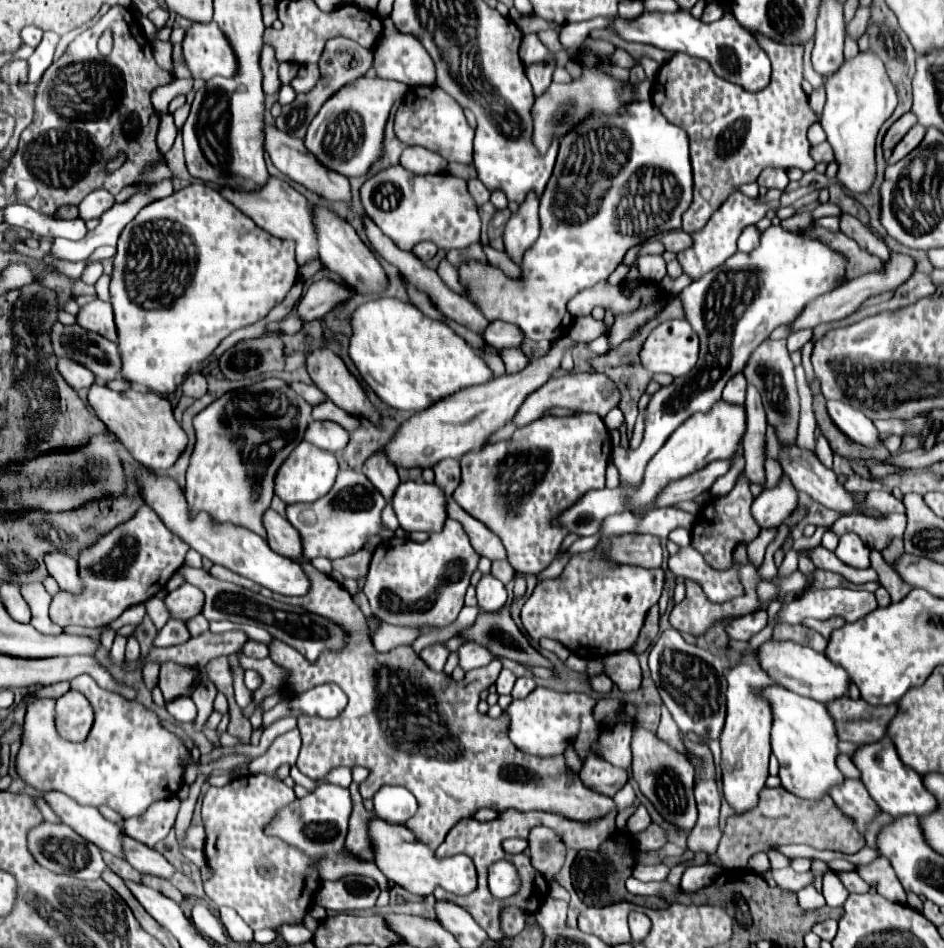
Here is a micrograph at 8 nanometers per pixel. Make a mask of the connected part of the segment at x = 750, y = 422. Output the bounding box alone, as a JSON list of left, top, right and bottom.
[744,387,766,483]

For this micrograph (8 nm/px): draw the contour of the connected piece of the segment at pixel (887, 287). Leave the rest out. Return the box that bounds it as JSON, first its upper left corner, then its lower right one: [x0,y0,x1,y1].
[792,251,916,331]

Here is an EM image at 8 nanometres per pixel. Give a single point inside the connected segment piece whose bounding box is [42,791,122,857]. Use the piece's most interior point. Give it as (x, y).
(88, 822)

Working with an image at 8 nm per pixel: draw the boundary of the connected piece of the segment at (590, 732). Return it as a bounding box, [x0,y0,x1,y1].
[506,687,602,761]

